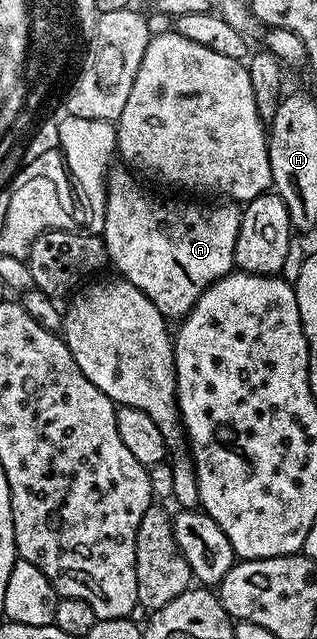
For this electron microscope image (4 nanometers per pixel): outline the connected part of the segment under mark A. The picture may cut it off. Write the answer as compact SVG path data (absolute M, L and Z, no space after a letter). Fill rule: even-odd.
M115 166L108 171L107 174L107 203L103 209L103 245L107 248L107 259L110 267L116 268L118 275L122 279L127 280L133 286L137 286L137 290L141 290L141 294L145 294L145 298L149 298L149 302L153 302L153 306L157 306L157 310L161 310L164 318L182 318L191 311L191 307L201 298L201 294L213 282L217 282L228 272L235 268L235 247L237 246L237 234L239 233L239 218L241 208L235 202L215 202L219 204L186 204L183 200L166 200L163 196L154 196L145 185L139 184L140 177L136 175L130 167Z

